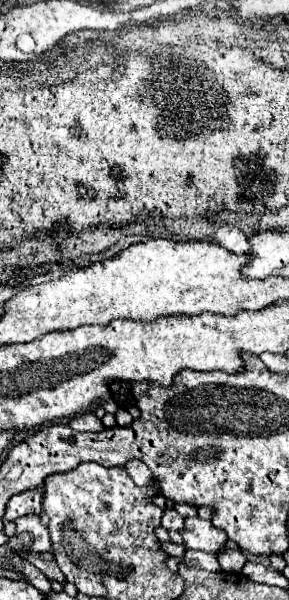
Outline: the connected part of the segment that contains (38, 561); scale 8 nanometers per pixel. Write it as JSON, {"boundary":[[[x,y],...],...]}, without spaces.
{"boundary":[[[16,551],[18,557],[22,557],[24,561],[30,561],[34,567],[38,567],[48,579],[56,579],[58,583],[66,583],[66,577],[60,573],[52,553],[22,553],[22,551]]]}

